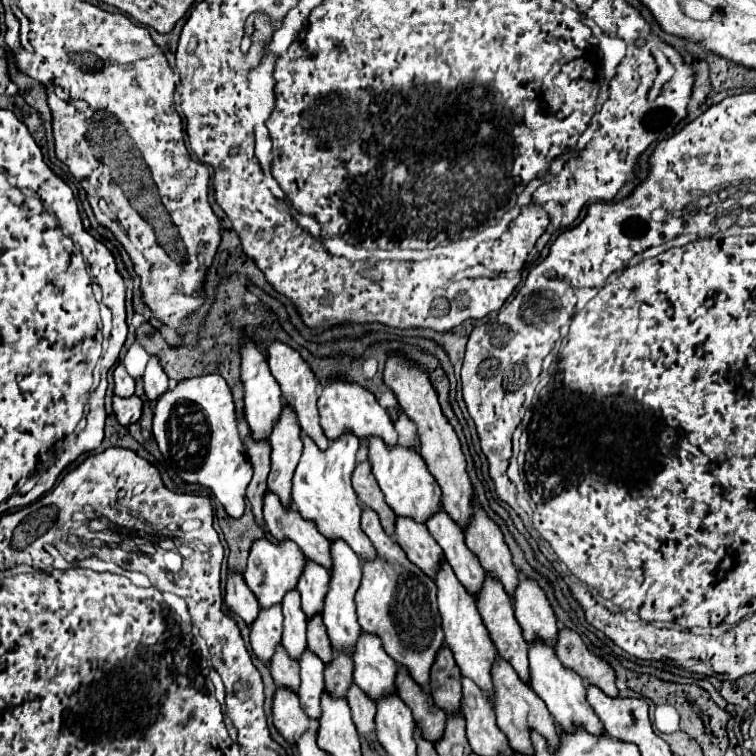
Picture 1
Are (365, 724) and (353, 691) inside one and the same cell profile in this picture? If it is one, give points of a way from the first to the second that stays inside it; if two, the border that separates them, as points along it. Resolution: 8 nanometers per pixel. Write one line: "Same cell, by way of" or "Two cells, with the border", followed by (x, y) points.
Same cell, by way of (365, 712)

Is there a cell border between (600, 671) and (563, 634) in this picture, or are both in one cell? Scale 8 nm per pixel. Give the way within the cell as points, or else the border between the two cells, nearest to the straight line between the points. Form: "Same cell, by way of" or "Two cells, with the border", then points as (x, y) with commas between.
Same cell, by way of (584, 651)

